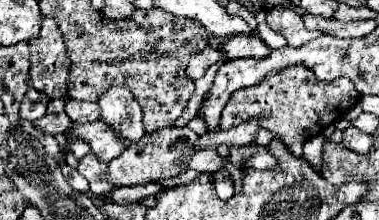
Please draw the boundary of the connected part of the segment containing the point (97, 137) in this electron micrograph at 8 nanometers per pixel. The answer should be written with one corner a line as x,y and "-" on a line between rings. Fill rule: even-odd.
96,120
88,126
74,126
72,134
84,138
90,144
92,152
104,162
110,162
112,158
120,156
126,148
124,142
116,136
116,130
112,126
106,126
102,120

